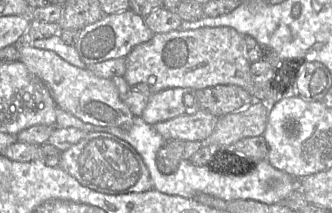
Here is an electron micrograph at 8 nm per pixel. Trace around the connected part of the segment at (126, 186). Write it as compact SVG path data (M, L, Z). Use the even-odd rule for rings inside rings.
M93 131L61 153L58 167L62 168L81 185L105 194L120 195L147 191L152 179L140 154L131 148L131 143L107 131Z

